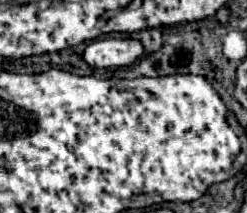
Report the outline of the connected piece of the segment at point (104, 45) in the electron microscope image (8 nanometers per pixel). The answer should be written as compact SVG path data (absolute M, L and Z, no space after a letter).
M107 38L91 42L85 52L83 60L91 68L119 68L133 64L143 54L143 46L139 40L133 38Z

